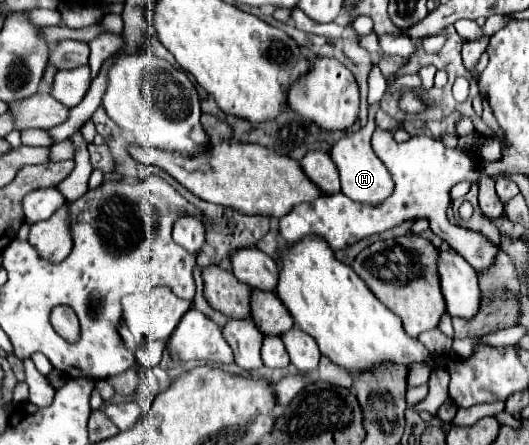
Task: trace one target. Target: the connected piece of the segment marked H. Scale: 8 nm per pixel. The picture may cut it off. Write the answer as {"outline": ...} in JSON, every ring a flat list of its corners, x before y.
{"outline":[[380,101,372,104,369,107,369,120,365,128,359,128,357,132,339,138,329,150,329,156,331,156,333,164,337,166,337,170,339,170,341,192,345,196,349,196,351,200,355,200,355,202,377,204,377,202,383,202,393,192,393,180,391,180,389,172,385,172,383,162,373,154,373,148,371,148,371,137,376,128,375,113,380,107]]}

